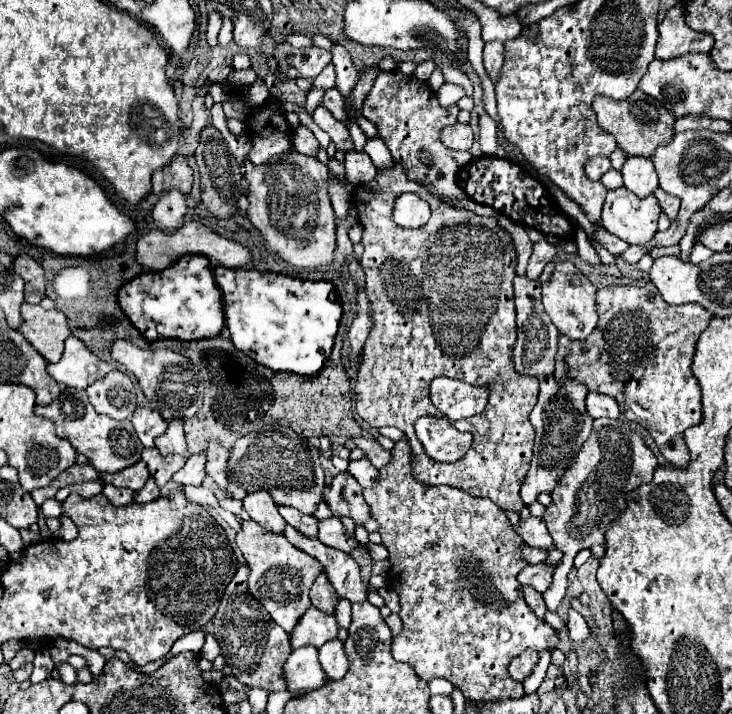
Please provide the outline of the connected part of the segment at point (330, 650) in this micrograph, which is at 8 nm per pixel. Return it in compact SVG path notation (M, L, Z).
M338 638L330 640L328 644L324 644L320 648L320 664L324 666L324 672L332 678L338 680L346 674L348 670L348 656L344 650L344 642L340 642Z

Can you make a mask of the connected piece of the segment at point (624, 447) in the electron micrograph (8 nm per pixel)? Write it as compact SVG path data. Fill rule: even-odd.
M598 418L594 420L592 434L578 452L578 458L572 468L558 480L552 496L552 506L544 512L544 522L550 536L560 552L564 552L562 564L554 570L554 582L544 592L546 608L556 612L566 594L566 576L574 564L574 556L590 548L592 544L604 544L604 532L608 524L626 508L628 492L636 490L640 484L652 480L652 472L658 466L654 452L644 444L642 436L632 430L624 420Z

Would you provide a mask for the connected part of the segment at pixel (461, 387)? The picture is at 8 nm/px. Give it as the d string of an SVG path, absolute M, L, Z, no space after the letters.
M436 378L430 384L430 400L438 410L446 414L446 418L460 420L484 410L488 390L452 378Z

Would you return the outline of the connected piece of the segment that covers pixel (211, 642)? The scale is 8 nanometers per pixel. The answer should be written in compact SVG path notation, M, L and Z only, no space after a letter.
M208 632L208 634L206 634L206 644L204 644L204 648L202 648L202 656L204 656L206 660L210 660L210 662L212 662L218 654L220 654L220 646L218 646L218 642L216 642L214 634L212 634L212 632Z

